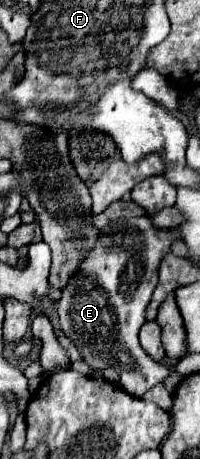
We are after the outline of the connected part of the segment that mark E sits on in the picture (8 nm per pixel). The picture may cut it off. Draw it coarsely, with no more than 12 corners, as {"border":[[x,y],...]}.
{"border":[[100,230],[58,302],[80,358],[140,398],[170,370],[138,332],[178,238]]}

